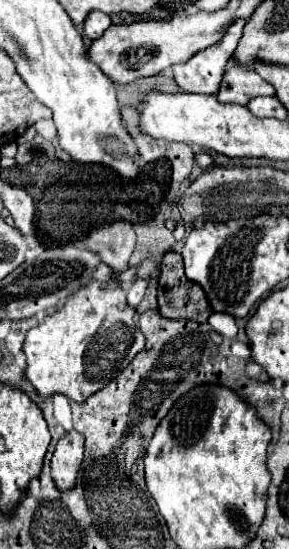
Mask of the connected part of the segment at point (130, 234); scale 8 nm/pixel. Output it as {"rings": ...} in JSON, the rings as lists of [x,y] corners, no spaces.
{"rings":[[[114,221],[110,225],[100,225],[98,229],[92,229],[82,243],[86,243],[86,249],[92,249],[92,253],[100,253],[102,263],[110,265],[112,269],[128,269],[128,259],[136,245],[136,233],[134,225],[128,221]]]}

